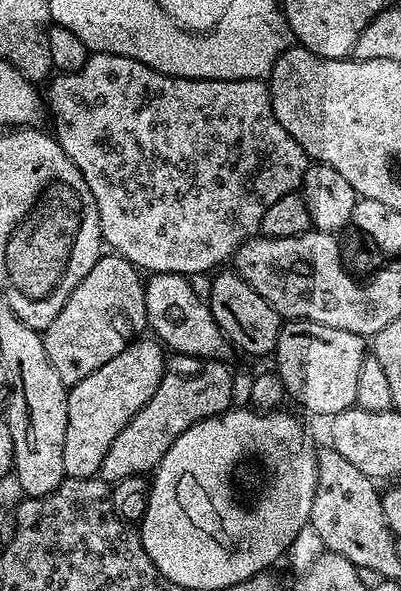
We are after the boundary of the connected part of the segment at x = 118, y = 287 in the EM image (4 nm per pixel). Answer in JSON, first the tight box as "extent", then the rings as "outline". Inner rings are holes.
{"extent":[44,252,147,388],"outline":[[[105,252],[95,264],[95,268],[91,268],[91,272],[87,272],[87,276],[83,276],[83,280],[79,280],[79,284],[75,288],[75,292],[71,292],[67,304],[63,304],[63,312],[59,312],[59,316],[55,316],[55,320],[51,320],[51,324],[44,330],[47,360],[51,360],[51,368],[55,368],[55,372],[59,372],[59,380],[63,380],[63,384],[67,388],[71,388],[75,384],[87,380],[87,376],[91,376],[91,372],[99,372],[99,368],[103,368],[103,364],[107,364],[107,360],[115,360],[115,356],[119,356],[119,352],[126,350],[130,342],[138,336],[144,335],[141,333],[146,333],[146,330],[147,304],[145,303],[142,271],[138,270],[132,262],[121,257],[120,254]]]}

